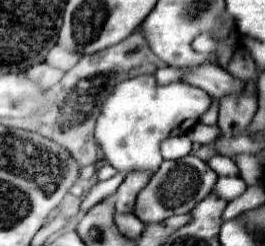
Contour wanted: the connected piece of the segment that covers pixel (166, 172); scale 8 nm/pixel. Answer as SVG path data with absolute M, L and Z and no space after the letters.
M189 154L179 160L165 160L159 170L151 176L149 184L137 194L137 202L133 206L133 214L141 218L143 224L147 222L163 222L169 216L191 212L195 204L199 204L215 186L217 174L203 162L201 158Z

